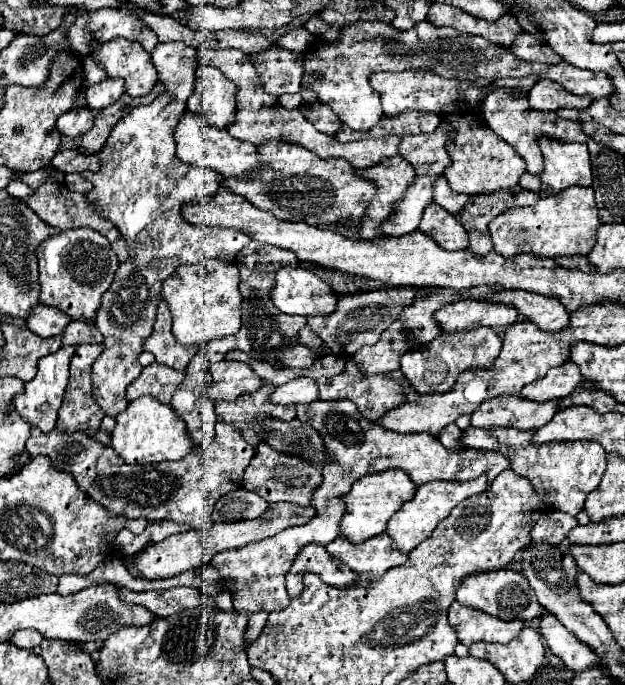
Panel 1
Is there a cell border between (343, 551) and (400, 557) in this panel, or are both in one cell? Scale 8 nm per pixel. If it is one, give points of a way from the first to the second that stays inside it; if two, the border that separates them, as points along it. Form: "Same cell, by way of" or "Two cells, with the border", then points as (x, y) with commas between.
Same cell, by way of (355, 563)

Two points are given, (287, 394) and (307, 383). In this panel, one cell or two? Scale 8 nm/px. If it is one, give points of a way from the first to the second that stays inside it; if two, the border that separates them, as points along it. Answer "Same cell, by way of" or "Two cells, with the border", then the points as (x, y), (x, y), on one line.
Same cell, by way of (296, 388)

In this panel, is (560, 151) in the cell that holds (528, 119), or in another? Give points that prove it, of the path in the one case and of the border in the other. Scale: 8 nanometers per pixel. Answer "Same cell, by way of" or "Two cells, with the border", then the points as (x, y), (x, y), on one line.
Two cells, with the border (544, 163), (544, 156), (542, 156), (542, 151), (538, 144), (539, 135), (546, 135), (562, 142), (576, 143), (577, 141)

